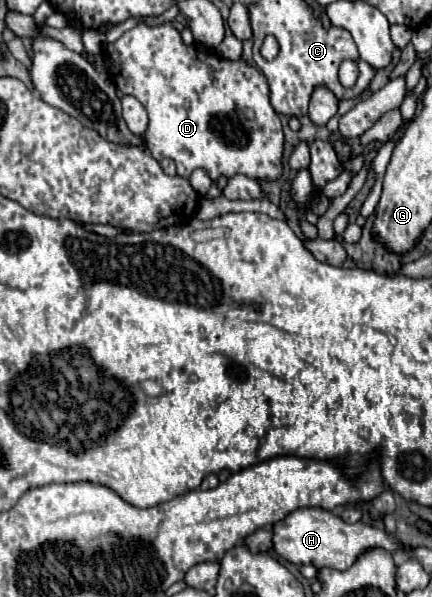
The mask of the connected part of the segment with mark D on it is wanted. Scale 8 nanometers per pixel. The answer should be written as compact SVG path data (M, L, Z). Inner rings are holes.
M138 24L124 32L116 42L106 44L108 74L112 76L118 90L130 94L142 102L148 112L148 130L144 142L148 152L156 158L170 158L176 164L178 176L190 178L196 168L204 168L216 182L220 176L232 178L244 174L254 180L278 180L282 176L282 154L284 154L284 132L278 114L270 104L268 80L258 68L250 66L244 58L226 60L202 44L186 46L180 32L172 24ZM132 60L140 60L132 68ZM198 60L198 68L188 64Z

